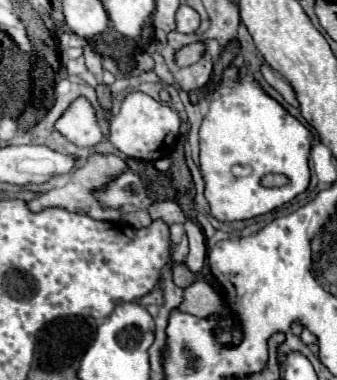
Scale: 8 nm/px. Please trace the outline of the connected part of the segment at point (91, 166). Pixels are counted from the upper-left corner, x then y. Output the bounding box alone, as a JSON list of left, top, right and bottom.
[26,154,126,222]

